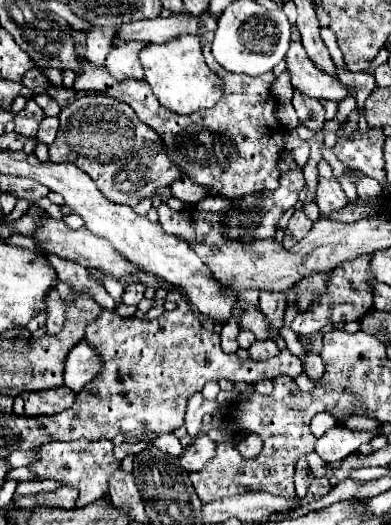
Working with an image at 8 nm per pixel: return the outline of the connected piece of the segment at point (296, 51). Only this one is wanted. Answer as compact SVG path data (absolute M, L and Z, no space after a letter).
M295 25L291 30L291 43L286 54L286 62L288 62L288 72L292 74L292 86L300 88L300 92L304 92L312 98L320 98L320 100L342 102L348 96L356 98L354 88L340 84L340 80L336 76L326 74L324 70L314 66L308 56L304 56L300 33Z

